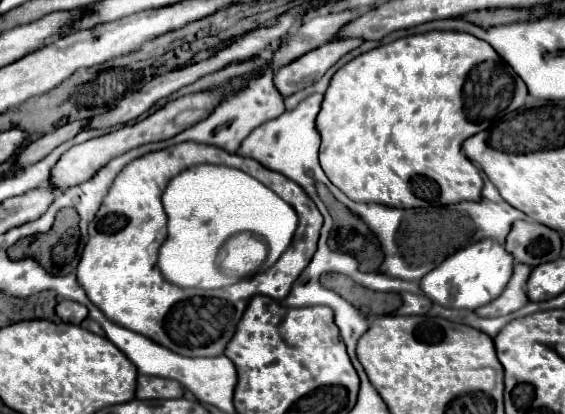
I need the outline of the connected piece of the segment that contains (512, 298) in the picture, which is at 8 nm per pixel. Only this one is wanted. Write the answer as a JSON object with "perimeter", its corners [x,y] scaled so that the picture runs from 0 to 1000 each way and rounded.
{"perimeter":[[[913,635],[910,659],[906,659],[896,698],[888,703],[888,713],[878,717],[871,732],[842,746],[842,761],[850,761],[850,766],[885,766],[885,761],[899,761],[899,756],[910,756],[920,742],[927,742],[935,732],[935,717],[931,717],[935,664],[938,664],[938,645]]]}

